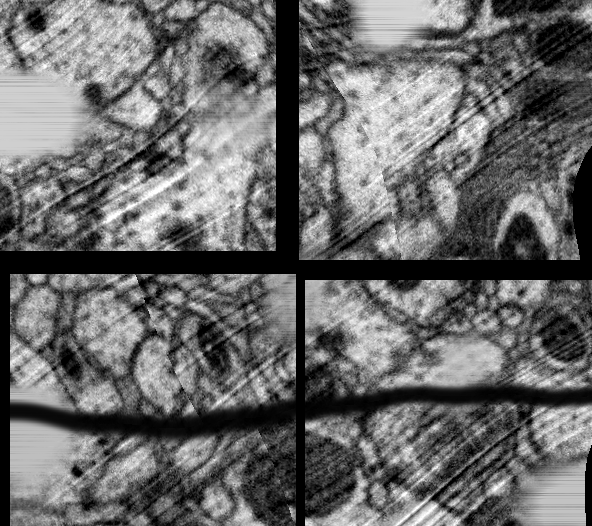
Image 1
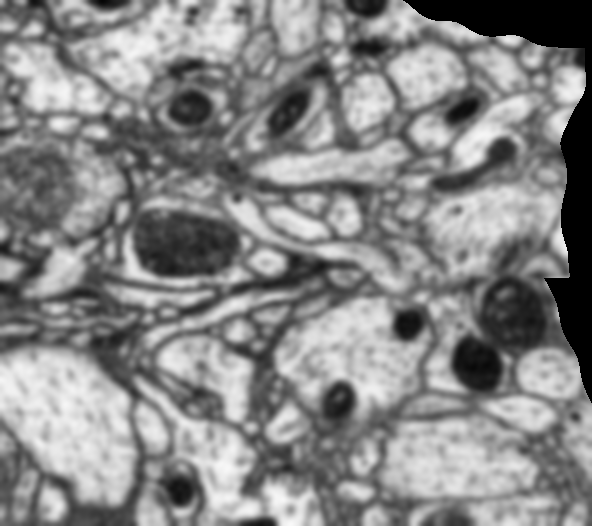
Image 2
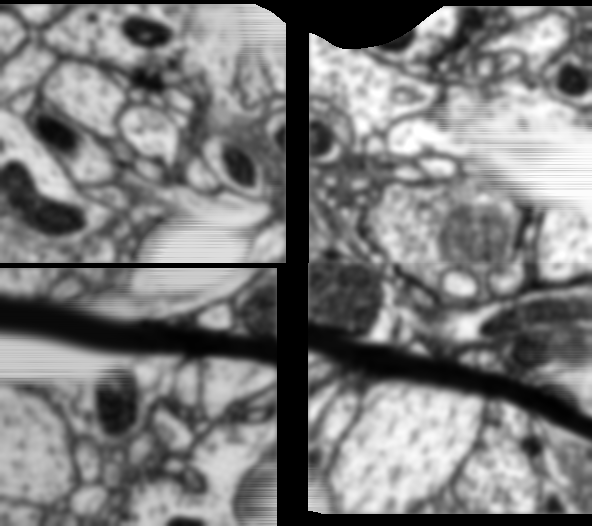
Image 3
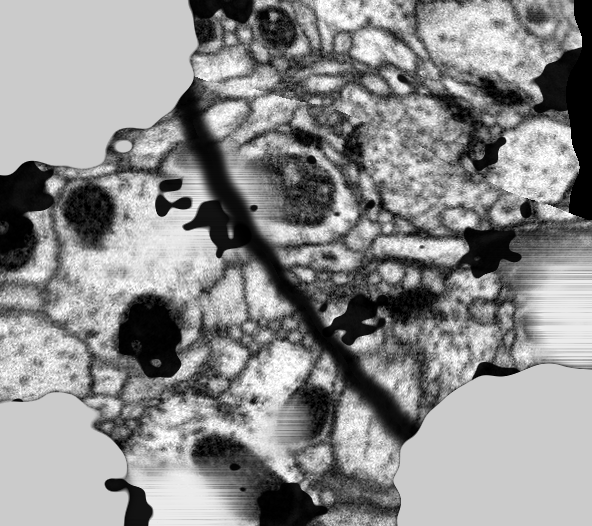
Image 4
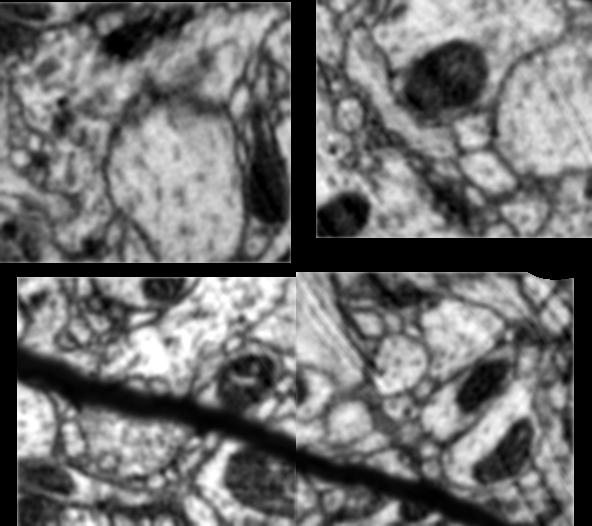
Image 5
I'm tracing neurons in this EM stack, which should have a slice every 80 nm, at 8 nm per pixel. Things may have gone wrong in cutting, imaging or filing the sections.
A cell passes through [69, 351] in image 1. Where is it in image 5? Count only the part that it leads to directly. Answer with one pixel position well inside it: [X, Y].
[448, 410]

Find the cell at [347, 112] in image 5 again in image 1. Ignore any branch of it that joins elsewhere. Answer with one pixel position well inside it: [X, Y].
[137, 110]

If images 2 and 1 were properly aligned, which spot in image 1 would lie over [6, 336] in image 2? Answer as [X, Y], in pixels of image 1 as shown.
[435, 64]

